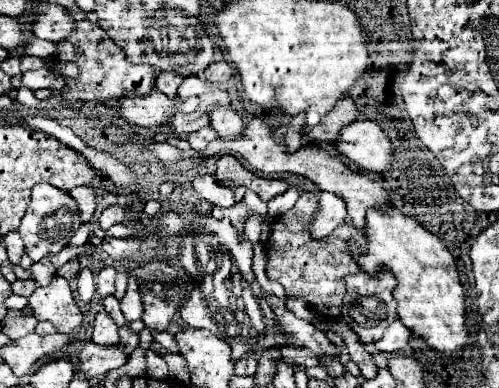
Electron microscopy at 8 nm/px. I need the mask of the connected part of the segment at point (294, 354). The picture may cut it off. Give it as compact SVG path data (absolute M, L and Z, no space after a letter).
M287 345L285 351L281 351L281 355L291 365L303 365L303 367L319 365L319 357L311 355L311 351L307 347L291 347L291 345Z

